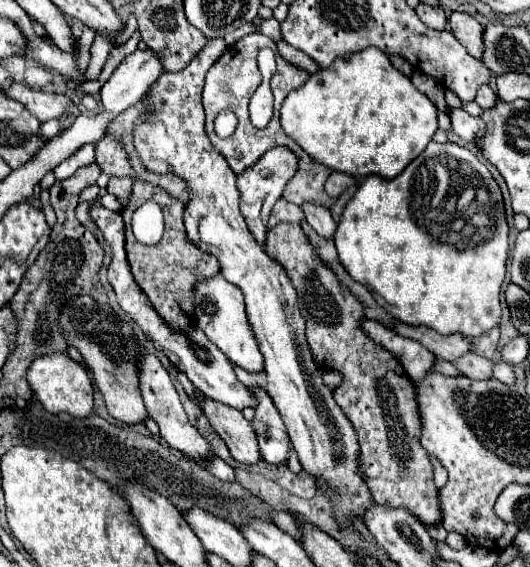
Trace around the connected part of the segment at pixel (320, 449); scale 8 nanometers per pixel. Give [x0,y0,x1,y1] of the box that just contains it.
[135,39,373,531]

